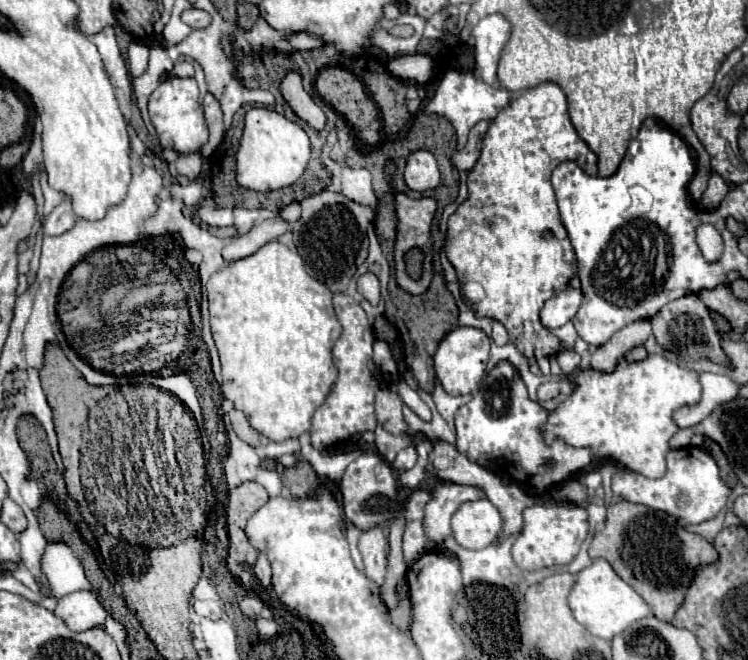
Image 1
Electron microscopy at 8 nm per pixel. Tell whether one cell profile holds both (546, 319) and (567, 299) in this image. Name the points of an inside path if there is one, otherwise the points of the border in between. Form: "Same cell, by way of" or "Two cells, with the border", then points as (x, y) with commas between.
Same cell, by way of (559, 309)

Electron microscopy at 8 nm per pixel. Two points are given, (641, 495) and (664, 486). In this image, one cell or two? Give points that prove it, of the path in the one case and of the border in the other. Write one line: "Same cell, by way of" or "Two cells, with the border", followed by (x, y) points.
Same cell, by way of (648, 489)

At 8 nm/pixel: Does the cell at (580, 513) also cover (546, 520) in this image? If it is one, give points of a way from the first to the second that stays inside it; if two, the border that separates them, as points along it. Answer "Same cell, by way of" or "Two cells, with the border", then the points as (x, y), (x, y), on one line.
Same cell, by way of (550, 513)

